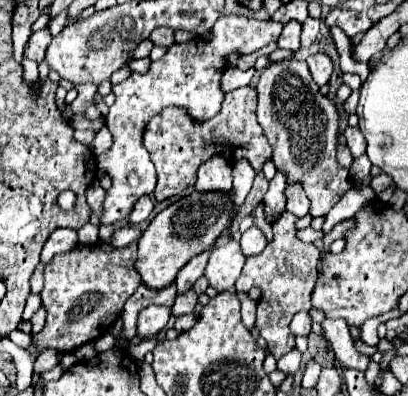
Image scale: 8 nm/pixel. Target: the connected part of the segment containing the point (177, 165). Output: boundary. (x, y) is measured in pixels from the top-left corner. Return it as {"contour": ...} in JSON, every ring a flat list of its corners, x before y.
{"contour":[[240,87,226,93,220,113,208,121,194,121,182,107,166,107,148,123,148,129,144,131,144,145,158,171,158,185,154,189,154,197,158,201,176,197,186,187,194,185,196,167,214,153,224,153,228,163,246,157,256,171,260,171,264,161,272,157,272,147,256,121,256,91,252,87]]}

